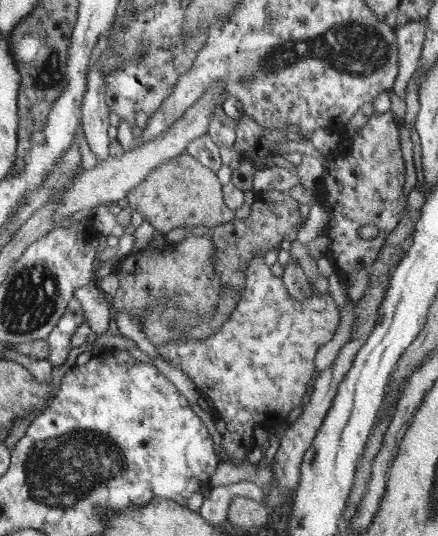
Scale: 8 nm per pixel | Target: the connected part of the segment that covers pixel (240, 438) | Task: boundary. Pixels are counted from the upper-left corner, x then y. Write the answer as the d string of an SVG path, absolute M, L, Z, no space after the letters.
M256 255L248 263L241 297L228 321L208 337L178 339L178 333L186 328L210 325L212 320L212 315L210 320L204 320L200 315L184 313L175 302L168 301L148 313L146 338L170 366L192 378L202 398L212 400L214 414L226 422L221 448L226 450L233 464L242 464L248 452L255 448L254 424L284 418L292 408L304 404L302 398L314 374L318 348L330 342L338 328L338 309L329 293L312 294L301 301L294 298L284 278L274 276L264 256Z

